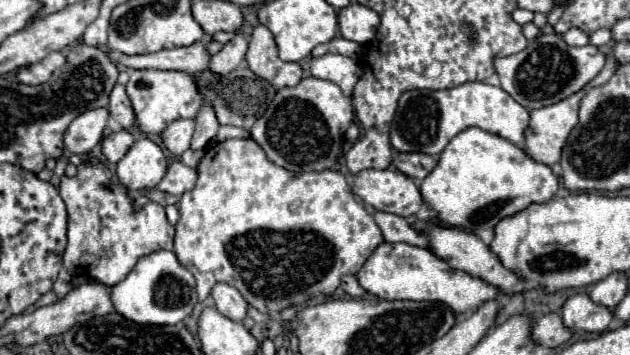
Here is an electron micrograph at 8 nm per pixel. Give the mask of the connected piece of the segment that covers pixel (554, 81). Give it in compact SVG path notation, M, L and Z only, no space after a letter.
M540 34L522 52L494 58L494 68L500 76L502 88L526 110L536 110L556 104L586 86L604 68L604 54L592 44L572 48L560 34Z

